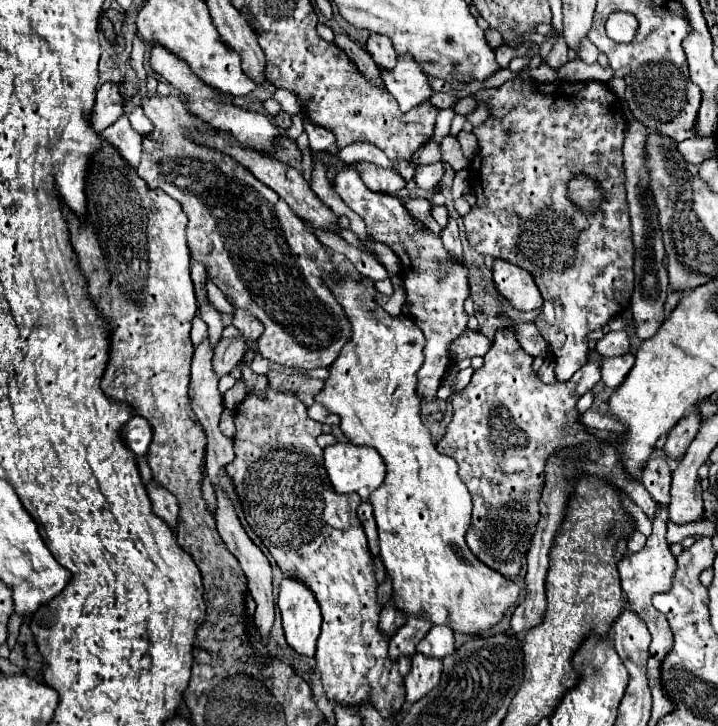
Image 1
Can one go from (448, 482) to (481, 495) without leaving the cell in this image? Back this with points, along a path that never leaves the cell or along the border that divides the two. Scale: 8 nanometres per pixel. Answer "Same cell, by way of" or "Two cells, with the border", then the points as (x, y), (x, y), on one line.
Two cells, with the border (435, 442), (436, 449), (442, 455), (450, 456), (456, 461), (458, 475), (466, 484), (472, 498), (471, 525), (465, 536), (466, 543), (470, 549)

